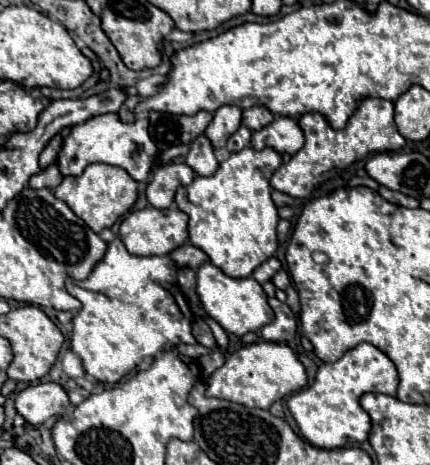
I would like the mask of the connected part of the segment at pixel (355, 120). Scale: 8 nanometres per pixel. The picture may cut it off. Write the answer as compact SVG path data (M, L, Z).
M382 98L362 100L344 130L332 130L322 114L302 114L298 126L304 132L304 146L290 158L290 162L282 164L270 180L274 190L294 198L312 196L314 188L322 182L322 176L332 168L346 168L372 152L398 151L406 145L406 139L394 124L394 104Z

